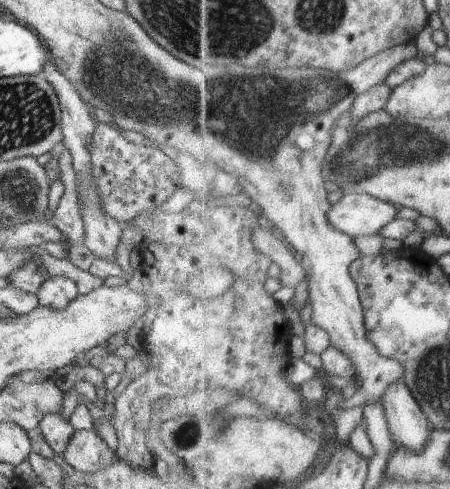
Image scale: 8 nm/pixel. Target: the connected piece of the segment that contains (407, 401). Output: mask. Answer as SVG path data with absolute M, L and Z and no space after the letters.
M405 376L390 386L382 402L386 406L392 449L397 443L403 443L414 453L421 452L428 441L431 426Z

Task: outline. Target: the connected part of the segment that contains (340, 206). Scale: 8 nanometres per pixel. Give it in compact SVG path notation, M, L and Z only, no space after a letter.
M347 193L343 194L342 198L331 207L328 217L334 227L355 240L381 232L381 228L398 218L400 208L392 202L375 198L367 193Z

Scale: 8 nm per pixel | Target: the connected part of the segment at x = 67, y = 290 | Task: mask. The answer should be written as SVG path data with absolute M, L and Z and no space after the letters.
M55 276L43 281L36 292L36 297L42 307L54 311L63 310L79 294L73 278Z

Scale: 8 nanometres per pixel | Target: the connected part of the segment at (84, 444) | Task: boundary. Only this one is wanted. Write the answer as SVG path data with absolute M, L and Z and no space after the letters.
M74 430L61 453L64 461L76 472L94 473L119 461L95 430Z

